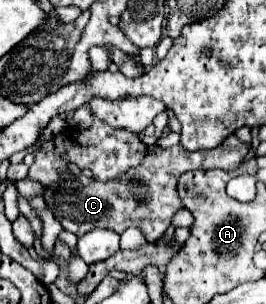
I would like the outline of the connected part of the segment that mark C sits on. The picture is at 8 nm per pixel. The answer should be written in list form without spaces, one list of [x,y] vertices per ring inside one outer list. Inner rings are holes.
[[[236,135],[224,139],[224,143],[212,151],[188,153],[180,151],[178,145],[172,149],[154,149],[142,159],[138,167],[134,167],[116,181],[92,181],[90,185],[80,185],[74,179],[64,179],[52,185],[44,185],[44,201],[54,213],[56,221],[60,221],[62,229],[74,233],[76,237],[82,237],[96,227],[112,229],[118,235],[124,233],[128,227],[136,227],[144,233],[148,241],[156,243],[164,237],[176,211],[184,209],[184,203],[176,191],[178,177],[186,171],[204,167],[232,171],[242,163],[246,153],[248,145],[240,143]]]

